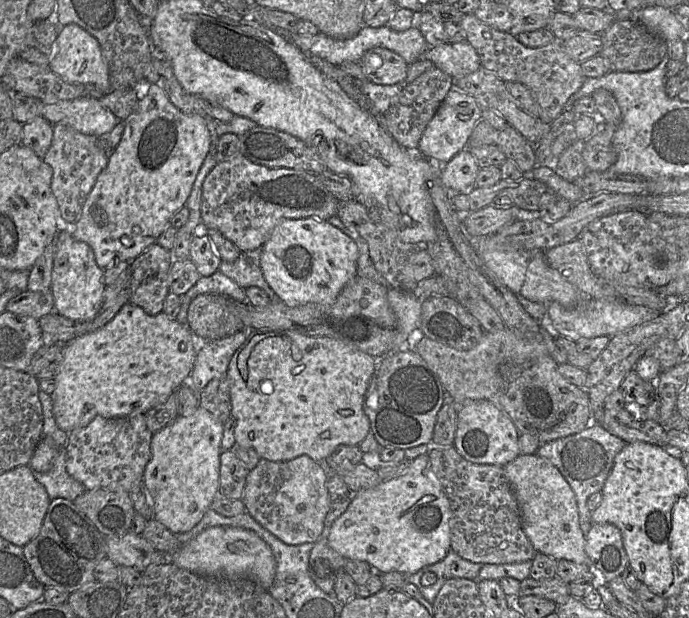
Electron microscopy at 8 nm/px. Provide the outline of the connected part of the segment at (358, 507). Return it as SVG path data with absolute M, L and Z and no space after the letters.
M423 454L415 458L409 463L406 471L397 478L382 481L377 486L353 493L351 502L347 507L346 511L338 517L333 524L326 530L325 537L328 545L335 550L338 554L343 556L345 559L359 560L367 562L371 568L377 574L383 574L387 572L399 572L404 576L409 576L416 573L421 568L435 564L445 558L450 548L450 529L448 526L450 518L450 504L449 500L444 493L442 486L434 473L431 470L429 457L427 454Z

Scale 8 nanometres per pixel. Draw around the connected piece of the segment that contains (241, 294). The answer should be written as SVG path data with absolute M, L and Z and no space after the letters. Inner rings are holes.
M220 270L208 277L201 276L198 282L182 297L182 304L176 320L184 325L188 323L188 308L190 303L198 295L218 294L232 298L241 303L249 303L245 289L234 280L225 276Z

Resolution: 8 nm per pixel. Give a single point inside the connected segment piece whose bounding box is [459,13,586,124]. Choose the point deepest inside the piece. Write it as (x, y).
(553, 77)

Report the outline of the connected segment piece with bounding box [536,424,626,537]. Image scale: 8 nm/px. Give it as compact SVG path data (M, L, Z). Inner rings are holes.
M595 424L583 431L559 438L540 445L536 454L549 460L562 474L573 490L577 503L579 525L584 537L591 526L591 511L587 508L589 496L601 492L613 467L615 456L623 449L626 442L612 435L600 424Z

